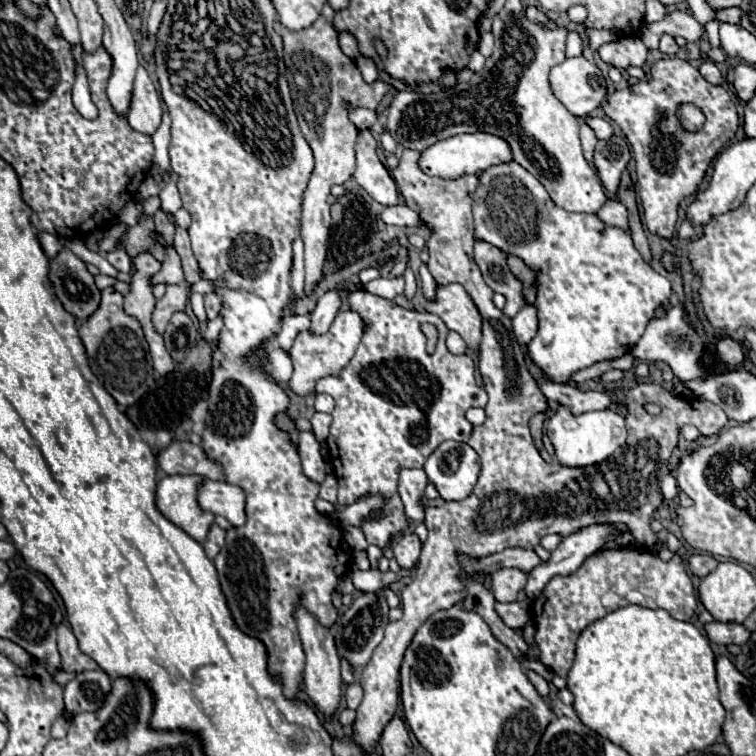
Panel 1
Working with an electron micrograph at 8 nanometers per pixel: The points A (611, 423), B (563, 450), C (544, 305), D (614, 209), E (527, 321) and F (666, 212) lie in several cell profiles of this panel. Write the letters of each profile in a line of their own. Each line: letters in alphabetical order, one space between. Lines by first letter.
A B
C
D
E
F

